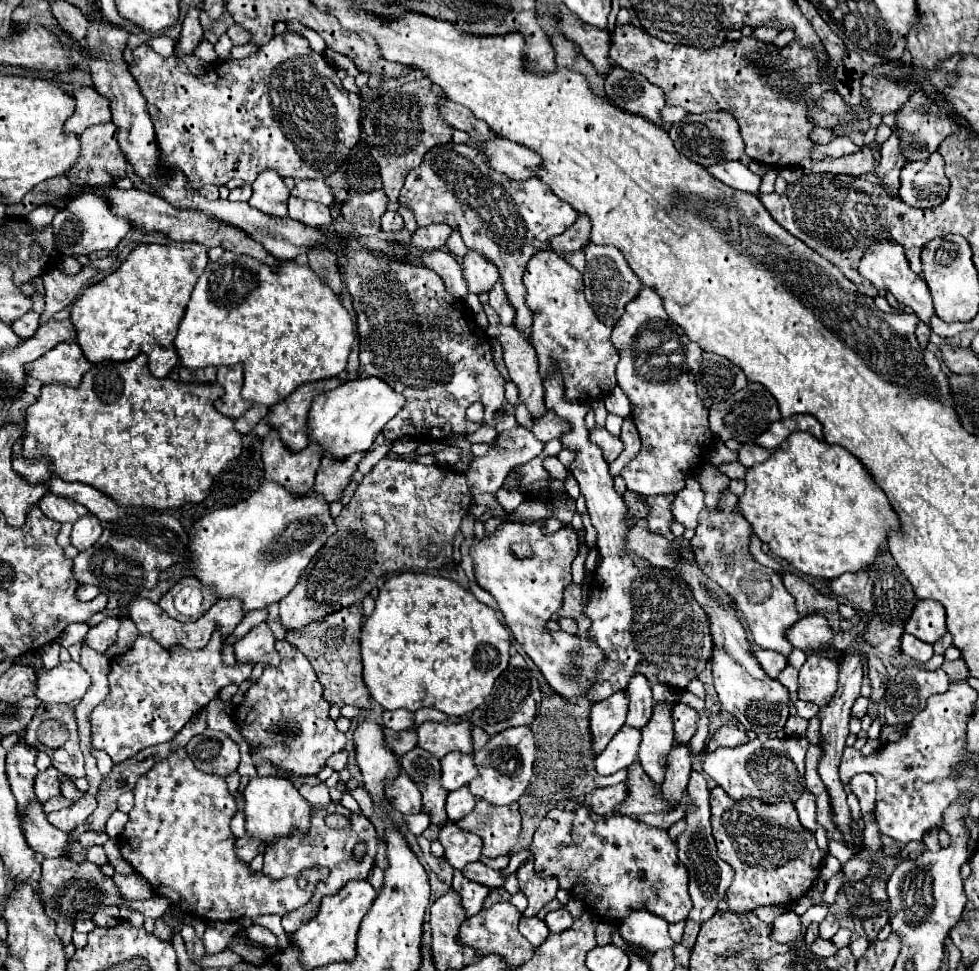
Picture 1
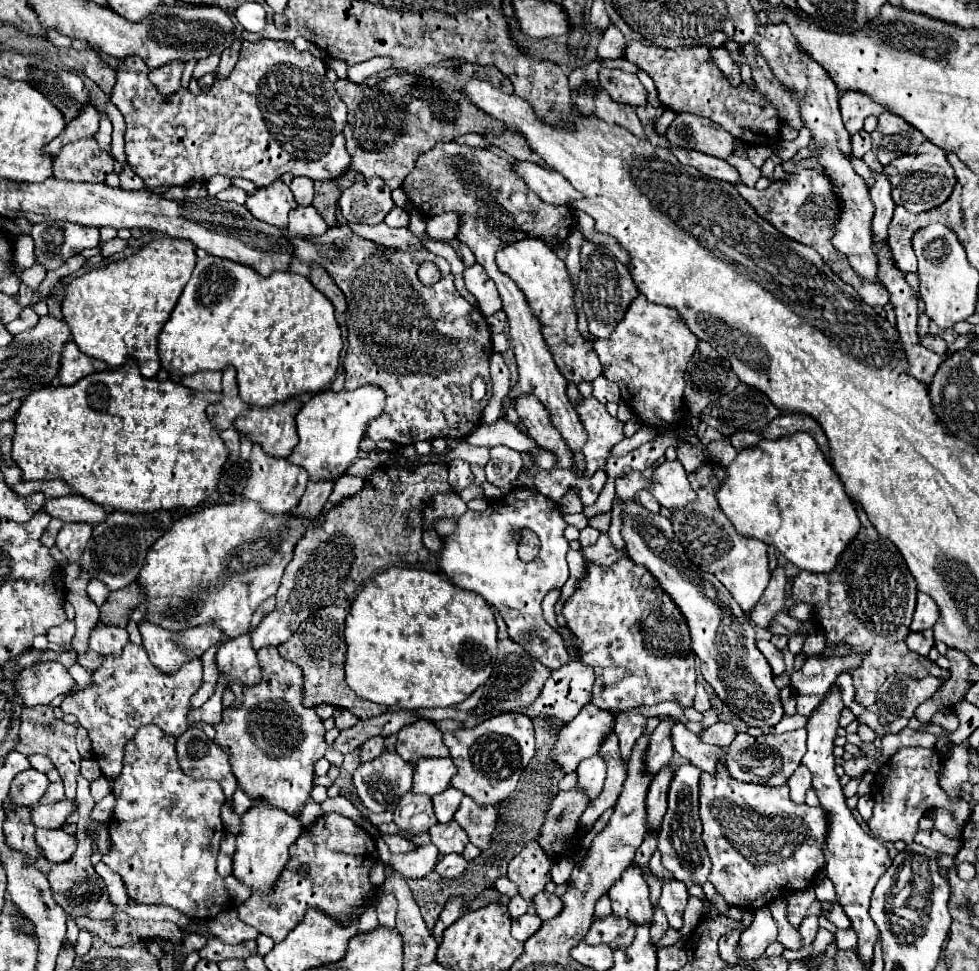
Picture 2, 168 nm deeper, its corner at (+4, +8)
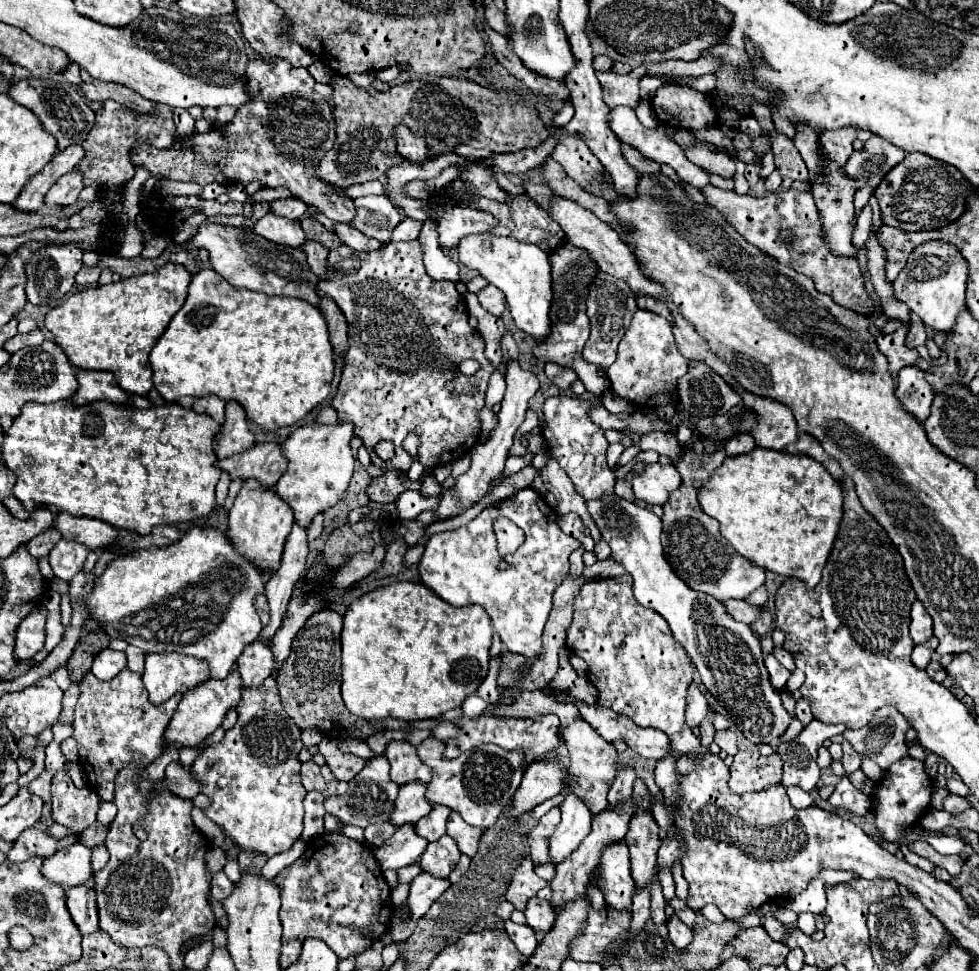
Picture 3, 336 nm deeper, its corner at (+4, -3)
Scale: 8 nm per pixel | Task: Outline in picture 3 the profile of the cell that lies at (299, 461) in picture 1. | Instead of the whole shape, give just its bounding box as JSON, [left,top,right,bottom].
[229,478,293,572]

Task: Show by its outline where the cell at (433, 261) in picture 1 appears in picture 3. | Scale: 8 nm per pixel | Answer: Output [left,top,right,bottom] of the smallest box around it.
[335,224,383,252]

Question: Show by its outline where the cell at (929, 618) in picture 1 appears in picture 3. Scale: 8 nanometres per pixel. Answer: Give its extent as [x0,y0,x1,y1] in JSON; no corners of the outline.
[911,600,933,644]

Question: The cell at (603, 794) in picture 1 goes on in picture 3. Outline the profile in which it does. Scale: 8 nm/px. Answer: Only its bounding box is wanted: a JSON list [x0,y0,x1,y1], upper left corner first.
[529,806,561,866]

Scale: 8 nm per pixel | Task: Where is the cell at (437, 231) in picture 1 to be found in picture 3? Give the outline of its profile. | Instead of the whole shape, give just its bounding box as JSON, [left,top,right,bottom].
[429,200,493,250]

